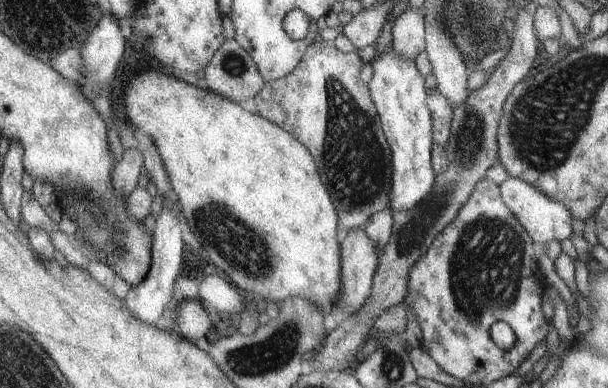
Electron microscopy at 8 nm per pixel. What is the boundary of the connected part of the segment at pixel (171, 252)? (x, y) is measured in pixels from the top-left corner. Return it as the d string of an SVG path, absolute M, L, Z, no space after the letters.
M164 202L162 213L156 218L156 227L153 231L153 245L152 245L152 265L150 266L150 271L147 273L148 277L144 281L132 286L129 289L128 295L125 297L124 301L127 303L129 310L143 322L154 324L158 321L158 317L162 315L166 303L168 303L173 297L174 281L176 277L182 273L184 270L184 260L182 257L182 247L184 247L184 242L182 241L180 230L179 219L173 210L176 208L176 203L174 206L170 206Z

